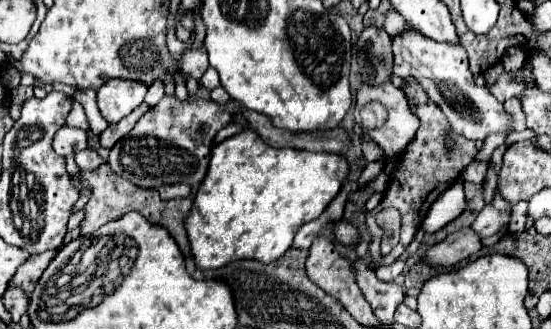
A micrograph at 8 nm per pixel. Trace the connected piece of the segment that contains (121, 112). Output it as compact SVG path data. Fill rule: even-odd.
M111 79L97 91L97 107L107 123L119 123L145 99L147 87L133 81Z

